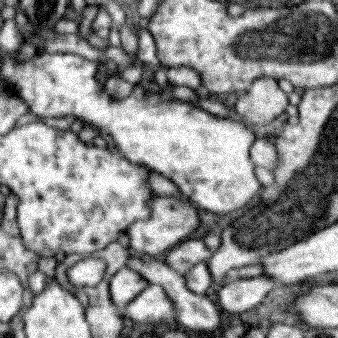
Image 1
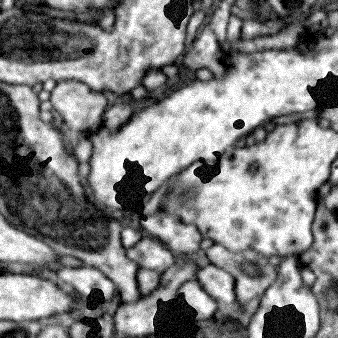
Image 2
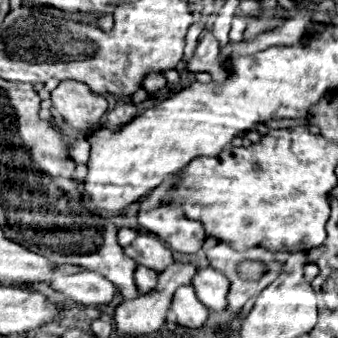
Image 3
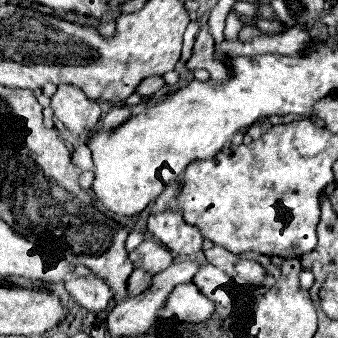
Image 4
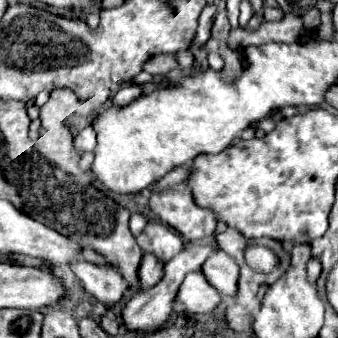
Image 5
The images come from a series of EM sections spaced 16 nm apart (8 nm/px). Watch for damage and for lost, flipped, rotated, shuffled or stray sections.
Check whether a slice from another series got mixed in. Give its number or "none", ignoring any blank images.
none

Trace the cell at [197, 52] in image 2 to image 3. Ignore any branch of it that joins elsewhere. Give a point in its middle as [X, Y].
[207, 59]

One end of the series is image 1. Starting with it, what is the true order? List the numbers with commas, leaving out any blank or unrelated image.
1, 5, 4, 3, 2

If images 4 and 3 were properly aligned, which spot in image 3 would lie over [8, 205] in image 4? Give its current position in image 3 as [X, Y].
[2, 206]

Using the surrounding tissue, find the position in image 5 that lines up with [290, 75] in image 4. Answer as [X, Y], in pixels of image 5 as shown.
[294, 64]

